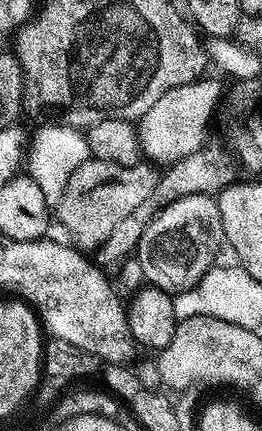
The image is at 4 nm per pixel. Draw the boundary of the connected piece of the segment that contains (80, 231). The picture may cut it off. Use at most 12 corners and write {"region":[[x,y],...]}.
{"region":[[91,158],[57,204],[70,241],[94,251],[151,201],[160,167]]}

